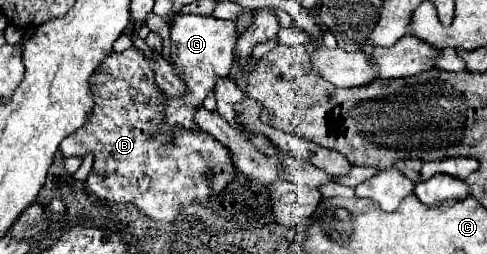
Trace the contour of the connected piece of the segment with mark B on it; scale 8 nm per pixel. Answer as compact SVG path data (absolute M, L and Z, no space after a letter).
M128 48L120 54L108 56L92 76L92 94L94 94L94 108L88 120L70 136L66 136L60 144L64 156L80 156L94 154L94 166L88 174L88 188L100 198L108 202L122 202L136 206L142 214L162 222L174 222L180 216L180 206L188 206L192 202L202 202L216 192L222 192L226 184L234 176L234 162L230 152L218 144L208 132L188 132L176 126L176 140L174 144L166 142L164 134L156 134L150 138L150 130L162 122L162 96L154 82L154 72L150 62L138 52L136 48Z

